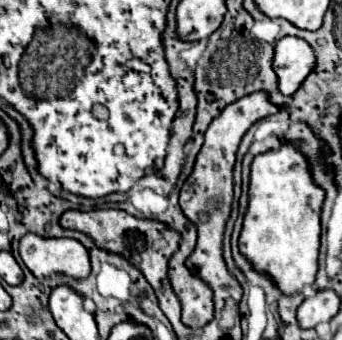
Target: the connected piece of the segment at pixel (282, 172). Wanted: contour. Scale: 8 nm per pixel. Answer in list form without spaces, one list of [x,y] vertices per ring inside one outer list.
[[[295,143],[261,153],[251,163],[249,207],[239,237],[241,253],[255,269],[271,273],[277,287],[291,295],[313,285],[319,269],[321,207],[325,189],[313,181],[309,161]]]

